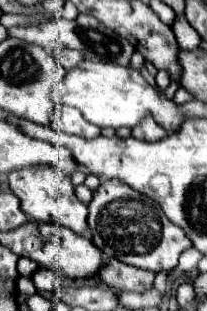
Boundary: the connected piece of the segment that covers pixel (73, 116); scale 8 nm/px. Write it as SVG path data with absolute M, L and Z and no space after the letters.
M63 107L61 109L61 115L57 115L51 123L51 127L59 133L67 133L67 135L81 135L81 137L87 137L87 139L93 139L93 137L99 137L101 135L101 129L93 123L89 123L81 111L73 109L73 107Z

